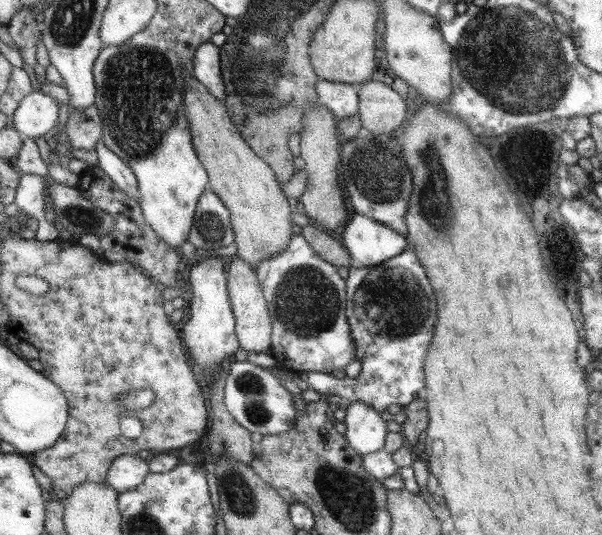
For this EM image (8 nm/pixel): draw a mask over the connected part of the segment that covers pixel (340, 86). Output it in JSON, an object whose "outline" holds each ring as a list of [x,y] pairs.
{"outline":[[[317,81],[321,104],[327,106],[337,121],[358,113],[359,96],[351,84]]]}

